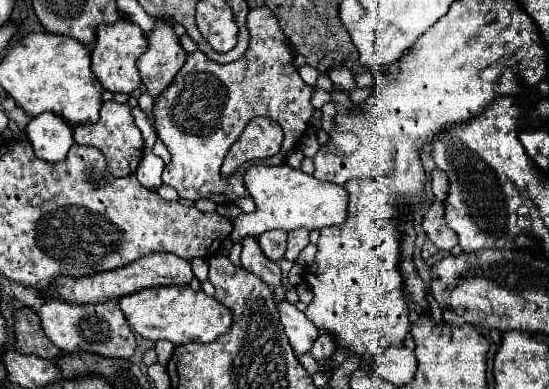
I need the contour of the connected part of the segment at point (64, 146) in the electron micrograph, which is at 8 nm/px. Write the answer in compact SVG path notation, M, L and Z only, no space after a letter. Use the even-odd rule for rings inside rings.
M43 113L33 117L25 127L25 133L29 143L33 145L35 155L49 163L63 161L73 145L71 125L67 125L55 113Z

